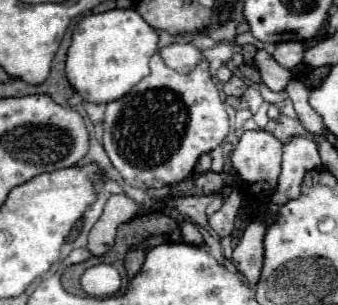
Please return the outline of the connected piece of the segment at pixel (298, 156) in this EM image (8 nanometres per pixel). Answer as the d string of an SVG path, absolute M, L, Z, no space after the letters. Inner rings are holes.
M292 136L284 144L284 158L282 158L282 174L278 180L278 190L272 196L270 216L268 220L276 218L276 208L284 204L288 198L300 196L300 182L308 170L320 168L320 150L312 136Z

